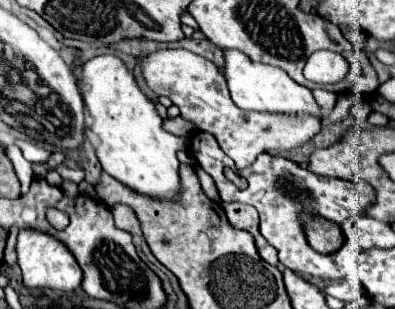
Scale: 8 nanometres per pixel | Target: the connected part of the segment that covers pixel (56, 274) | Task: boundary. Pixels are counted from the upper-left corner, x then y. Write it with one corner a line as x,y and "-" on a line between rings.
20,229
16,253
26,287
50,287
62,291
74,291
82,283
82,269
76,263
74,255
66,249
64,243
60,243
56,237
40,229

